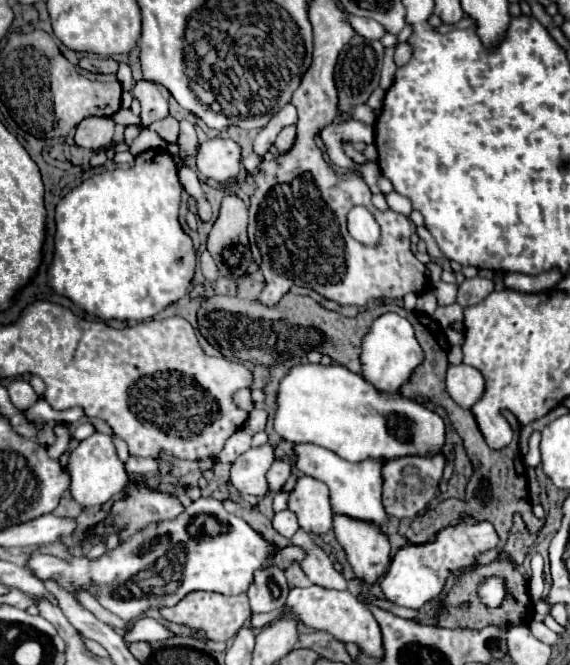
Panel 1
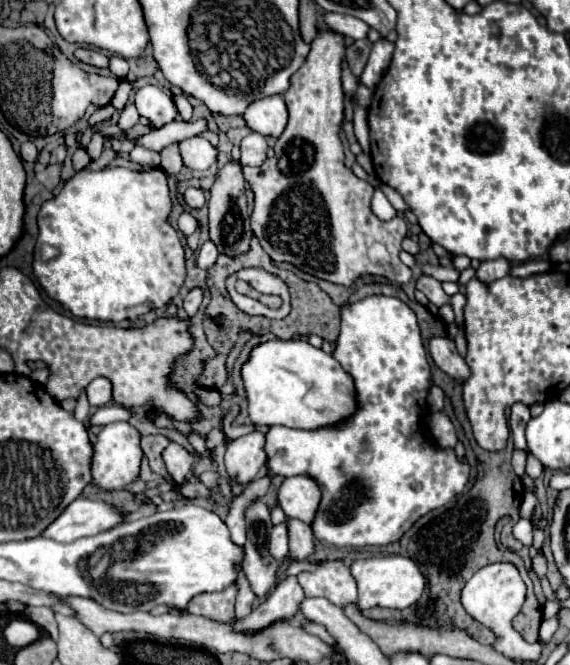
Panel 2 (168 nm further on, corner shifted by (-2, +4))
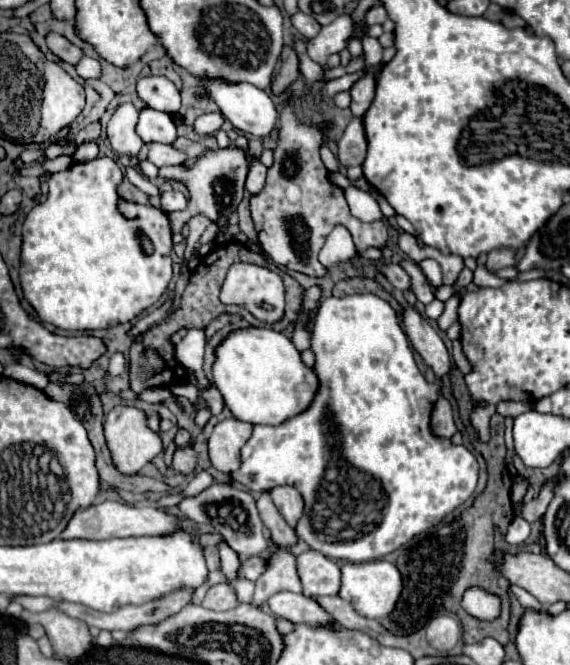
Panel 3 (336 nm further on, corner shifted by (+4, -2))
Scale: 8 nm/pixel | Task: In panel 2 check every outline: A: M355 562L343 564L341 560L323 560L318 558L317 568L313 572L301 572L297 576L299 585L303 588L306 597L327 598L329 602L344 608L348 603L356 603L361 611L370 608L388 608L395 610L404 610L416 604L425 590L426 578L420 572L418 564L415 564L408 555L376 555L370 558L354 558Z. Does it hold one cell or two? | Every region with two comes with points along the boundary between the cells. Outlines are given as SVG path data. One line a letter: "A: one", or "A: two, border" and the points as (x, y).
A: two, border (349, 563), (349, 571), (356, 584), (356, 602)

